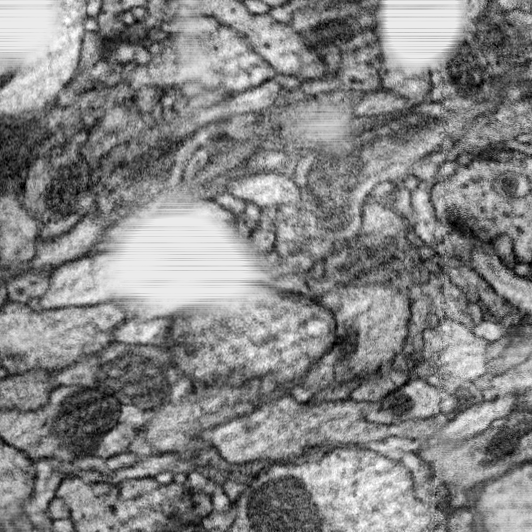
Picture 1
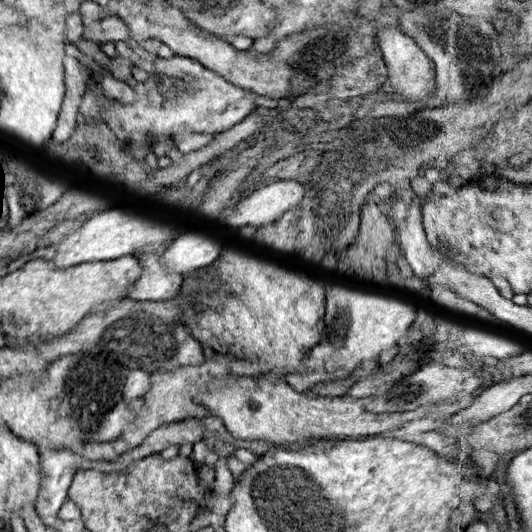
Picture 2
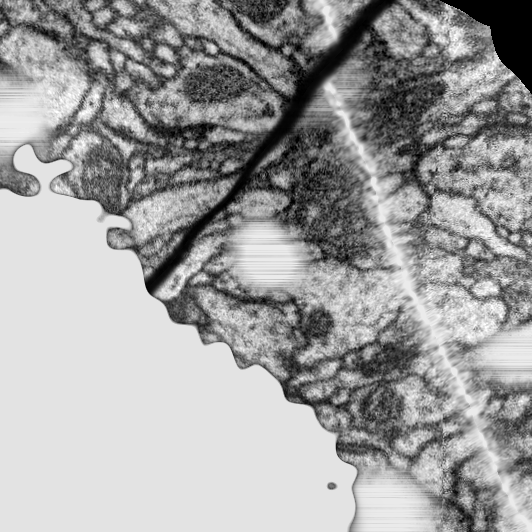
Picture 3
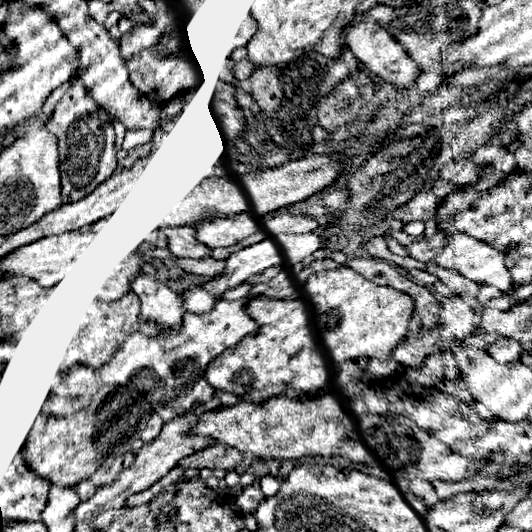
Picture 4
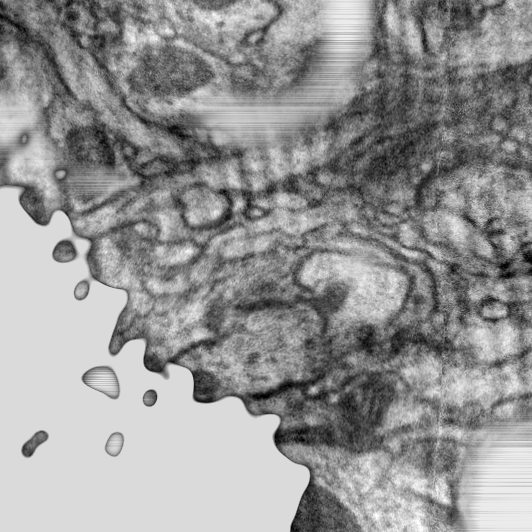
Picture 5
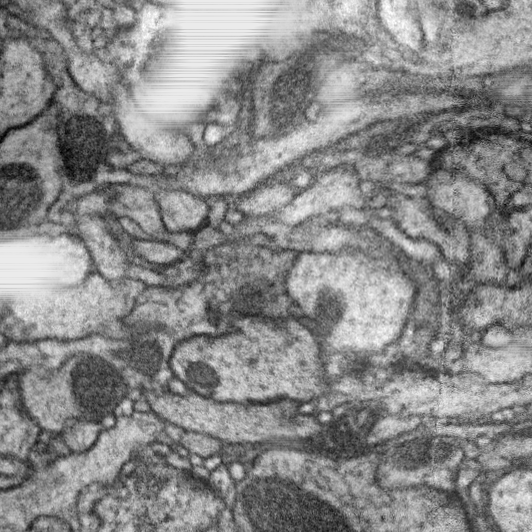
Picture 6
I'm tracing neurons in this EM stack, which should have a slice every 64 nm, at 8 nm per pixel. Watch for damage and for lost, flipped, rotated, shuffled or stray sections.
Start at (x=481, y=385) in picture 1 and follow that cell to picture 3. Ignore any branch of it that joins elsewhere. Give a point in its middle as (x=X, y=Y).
(x=531, y=293)

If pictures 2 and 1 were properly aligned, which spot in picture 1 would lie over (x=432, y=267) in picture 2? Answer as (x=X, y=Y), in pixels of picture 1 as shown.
(x=441, y=236)

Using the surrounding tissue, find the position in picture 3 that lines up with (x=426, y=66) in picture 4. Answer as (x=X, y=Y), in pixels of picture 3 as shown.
(x=432, y=33)

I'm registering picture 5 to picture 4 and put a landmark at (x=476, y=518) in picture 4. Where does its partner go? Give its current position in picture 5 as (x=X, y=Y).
(x=433, y=471)

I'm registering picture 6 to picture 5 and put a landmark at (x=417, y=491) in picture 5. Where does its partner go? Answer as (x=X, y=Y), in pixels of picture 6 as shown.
(x=414, y=481)

